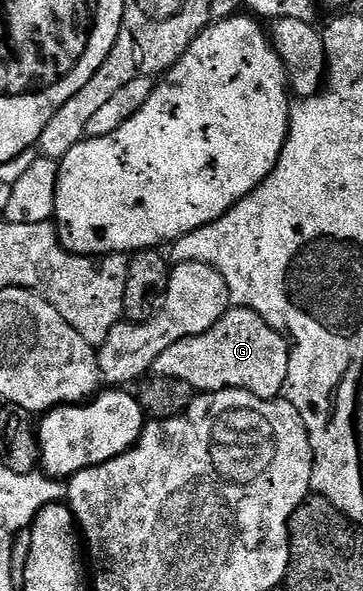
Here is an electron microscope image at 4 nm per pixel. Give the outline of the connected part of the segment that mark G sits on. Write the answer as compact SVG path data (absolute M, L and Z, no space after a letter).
M234 307L212 329L164 349L156 357L152 371L155 375L188 381L198 393L244 389L261 399L277 399L286 390L290 349L286 336L272 329L264 317L243 307Z

